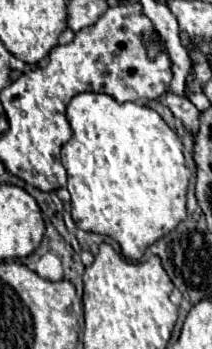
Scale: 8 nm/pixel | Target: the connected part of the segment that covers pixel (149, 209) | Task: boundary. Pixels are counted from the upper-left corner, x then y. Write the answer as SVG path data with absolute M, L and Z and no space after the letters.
M77 94L67 104L67 120L73 128L73 138L61 150L61 162L67 170L67 190L71 194L75 224L87 232L111 236L129 260L139 260L153 242L171 232L179 220L187 218L185 194L191 172L185 166L183 144L155 110L135 102L121 104L109 94Z

